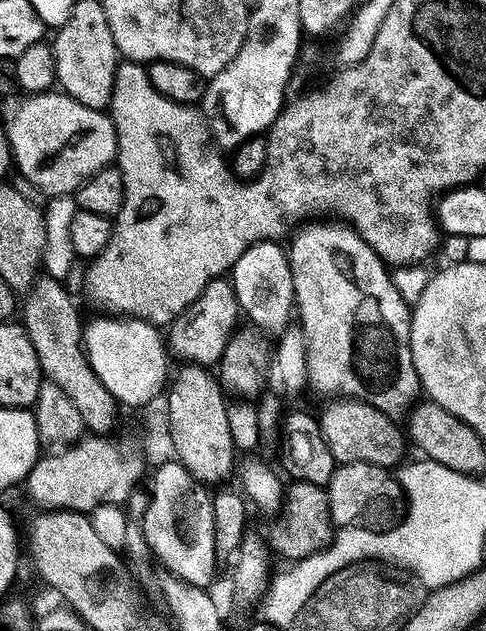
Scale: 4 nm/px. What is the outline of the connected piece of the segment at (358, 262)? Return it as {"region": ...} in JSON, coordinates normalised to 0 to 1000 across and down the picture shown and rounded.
{"region":[[[706,350],[628,352],[623,358],[599,374],[597,384],[601,384],[601,387],[591,387],[588,399],[597,433],[603,434],[605,493],[611,501],[617,498],[613,523],[617,529],[626,532],[626,591],[632,612],[636,615],[642,612],[658,626],[698,629],[702,634],[733,634],[761,645],[774,645],[780,651],[792,651],[802,659],[823,661],[823,656],[829,659],[833,653],[858,637],[868,615],[860,591],[852,585],[848,561],[844,559],[844,509],[848,507],[844,487],[819,464],[809,437],[802,433],[798,436],[794,429],[798,426],[794,425],[790,412],[780,410],[770,401],[770,395],[761,395],[761,388],[753,388],[753,382],[745,382],[741,371]]]}

